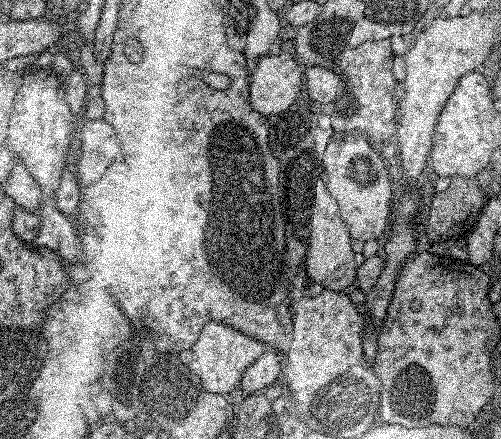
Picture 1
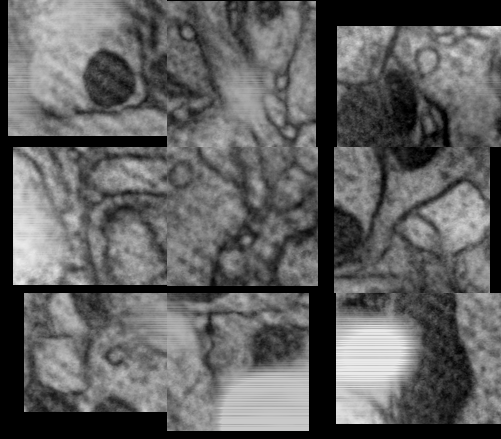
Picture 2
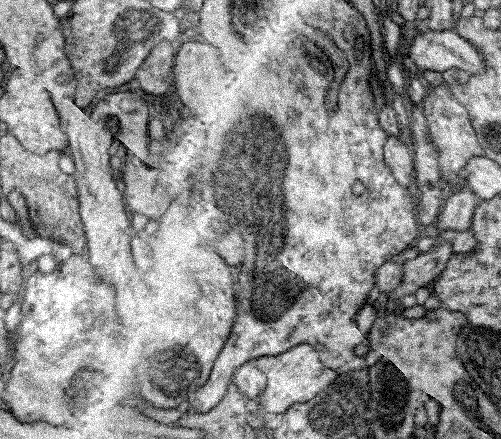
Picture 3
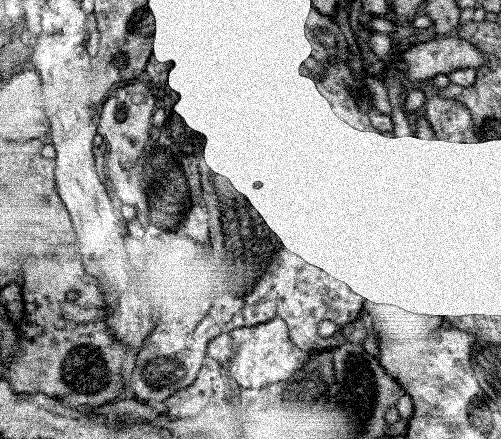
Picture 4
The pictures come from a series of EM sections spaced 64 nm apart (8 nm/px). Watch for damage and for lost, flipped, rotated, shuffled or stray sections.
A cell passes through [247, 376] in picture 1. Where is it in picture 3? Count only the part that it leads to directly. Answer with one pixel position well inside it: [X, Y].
[254, 384]

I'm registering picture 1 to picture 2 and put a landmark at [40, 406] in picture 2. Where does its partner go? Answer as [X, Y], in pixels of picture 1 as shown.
[305, 121]

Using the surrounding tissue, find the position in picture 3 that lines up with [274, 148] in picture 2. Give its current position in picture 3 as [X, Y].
[454, 170]

